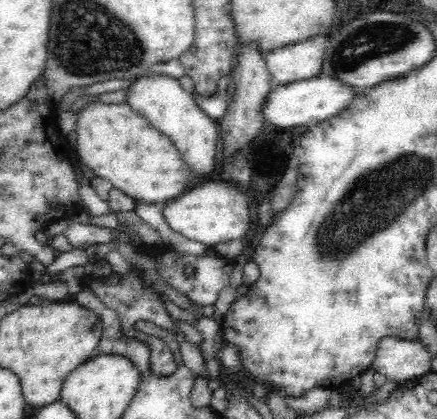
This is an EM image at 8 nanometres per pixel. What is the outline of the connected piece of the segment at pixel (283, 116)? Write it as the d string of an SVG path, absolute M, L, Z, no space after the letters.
M330 75L318 76L299 80L293 83L279 85L272 90L262 107L262 120L278 128L290 128L290 126L308 126L318 124L332 116L336 116L340 110L348 107L357 97L355 88Z

